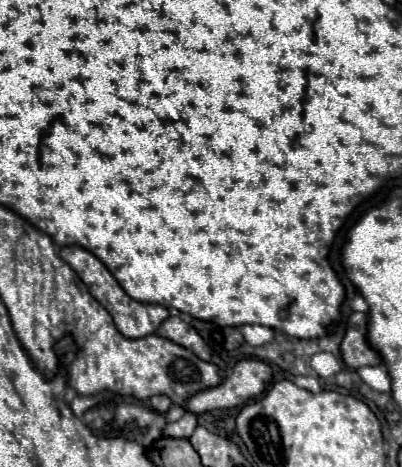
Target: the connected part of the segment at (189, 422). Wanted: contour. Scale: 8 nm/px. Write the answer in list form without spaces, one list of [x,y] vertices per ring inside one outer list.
[[[186,412],[182,418],[173,423],[167,423],[162,430],[162,436],[170,438],[190,438],[198,422],[198,414]]]

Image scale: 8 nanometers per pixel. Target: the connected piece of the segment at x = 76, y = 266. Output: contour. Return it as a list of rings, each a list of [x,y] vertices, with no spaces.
[[[64,246],[58,250],[58,256],[78,274],[78,278],[88,286],[88,292],[108,310],[108,314],[114,318],[114,322],[116,322],[120,334],[124,334],[124,338],[144,338],[144,336],[156,332],[158,326],[170,316],[170,312],[164,306],[132,300],[122,290],[122,286],[116,282],[116,278],[112,278],[112,274],[106,270],[106,266],[88,250],[84,250],[80,246]]]

